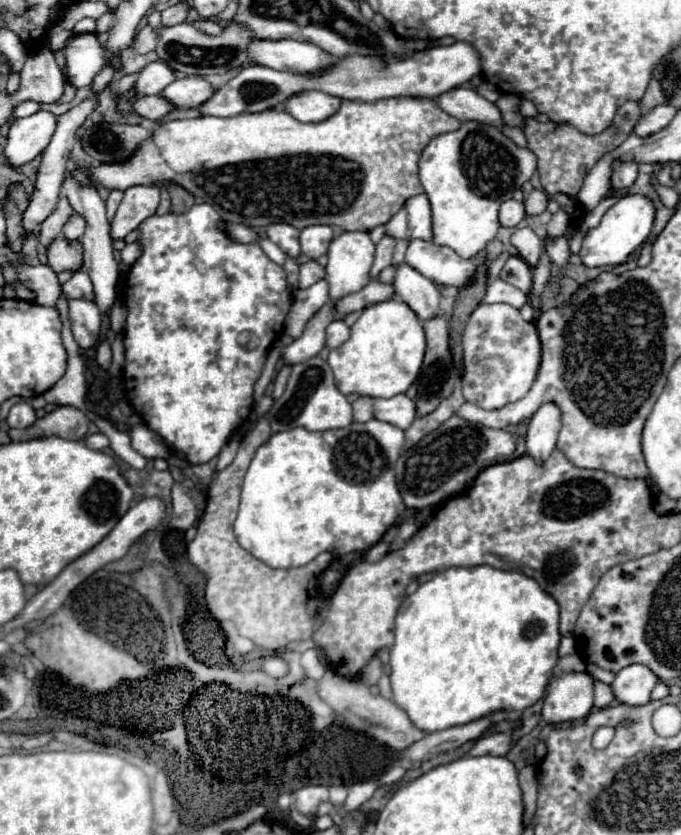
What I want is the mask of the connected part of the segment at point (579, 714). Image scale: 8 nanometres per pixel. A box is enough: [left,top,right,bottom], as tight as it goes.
[542,674,592,724]

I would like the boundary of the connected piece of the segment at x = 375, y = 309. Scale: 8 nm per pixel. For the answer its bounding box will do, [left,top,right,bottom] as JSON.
[328,300,426,398]

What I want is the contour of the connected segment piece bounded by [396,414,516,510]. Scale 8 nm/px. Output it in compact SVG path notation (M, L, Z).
M450 416L438 430L424 436L396 462L396 482L408 508L426 508L460 494L490 464L508 462L516 450L516 436L508 430L492 430L472 424L460 416Z

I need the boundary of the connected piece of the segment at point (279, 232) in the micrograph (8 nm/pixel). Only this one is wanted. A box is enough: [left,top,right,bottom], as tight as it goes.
[266,224,300,258]

